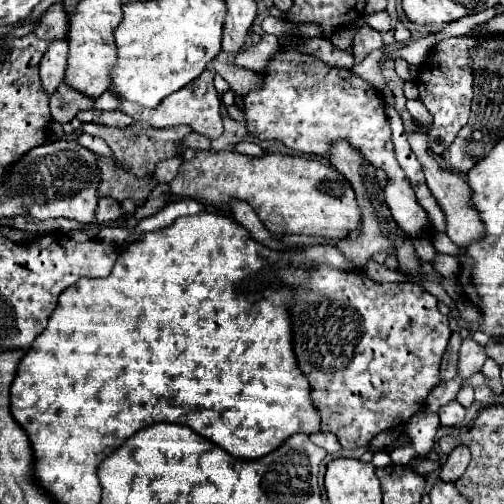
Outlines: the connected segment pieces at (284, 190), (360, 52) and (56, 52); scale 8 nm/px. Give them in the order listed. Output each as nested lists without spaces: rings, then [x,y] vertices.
[[[195,151],[195,159],[183,161],[179,165],[179,173],[173,181],[169,181],[169,189],[177,197],[197,199],[209,205],[221,205],[221,203],[229,205],[233,199],[245,201],[255,209],[265,229],[279,239],[285,235],[315,235],[327,239],[345,239],[361,223],[361,209],[357,207],[355,193],[353,187],[349,187],[349,181],[333,167],[315,159],[291,157],[279,153],[249,157],[237,151]]]
[[[363,25],[359,27],[355,41],[353,41],[353,55],[355,55],[355,63],[361,63],[373,49],[381,49],[383,47],[383,39],[381,33],[373,31],[371,27]]]
[[[65,39],[53,41],[41,59],[41,81],[49,95],[63,83],[65,63],[67,63],[67,41]]]

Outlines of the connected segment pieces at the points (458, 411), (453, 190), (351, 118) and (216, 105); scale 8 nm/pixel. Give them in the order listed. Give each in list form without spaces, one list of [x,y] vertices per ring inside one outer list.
[[[451,401],[439,409],[439,417],[441,417],[443,427],[455,427],[463,421],[465,407],[459,401]]]
[[[415,129],[415,133],[413,133],[413,135],[407,135],[407,139],[409,139],[409,143],[411,143],[413,153],[417,155],[417,159],[419,159],[421,165],[423,165],[423,171],[425,171],[425,177],[427,177],[427,187],[431,189],[431,193],[433,193],[433,197],[437,199],[441,211],[445,213],[445,221],[447,221],[445,233],[449,235],[449,239],[451,239],[455,245],[459,245],[459,247],[465,245],[465,243],[471,243],[471,241],[481,239],[485,225],[481,225],[481,219],[479,219],[477,211],[473,211],[473,207],[469,205],[469,193],[471,193],[471,191],[469,191],[469,185],[465,183],[465,179],[463,179],[461,175],[453,173],[453,171],[443,169],[443,167],[431,157],[431,153],[427,151],[425,133],[421,133],[419,129]]]
[[[279,47],[261,73],[261,83],[243,95],[243,111],[249,135],[259,141],[281,141],[289,149],[307,155],[329,159],[331,145],[335,141],[347,141],[375,169],[387,173],[385,203],[397,225],[411,237],[433,235],[427,223],[427,213],[417,203],[411,183],[395,159],[385,101],[373,85],[363,81],[351,69],[331,67],[313,55]]]
[[[205,69],[193,83],[189,83],[189,87],[183,87],[169,95],[169,99],[163,99],[157,109],[143,109],[141,105],[135,105],[135,103],[121,103],[121,111],[131,115],[135,121],[147,121],[151,127],[157,127],[157,129],[185,123],[195,133],[201,133],[209,139],[215,139],[223,133],[223,123],[221,123],[221,115],[219,115],[221,99],[215,91],[213,77],[215,77],[215,73],[211,69]]]

